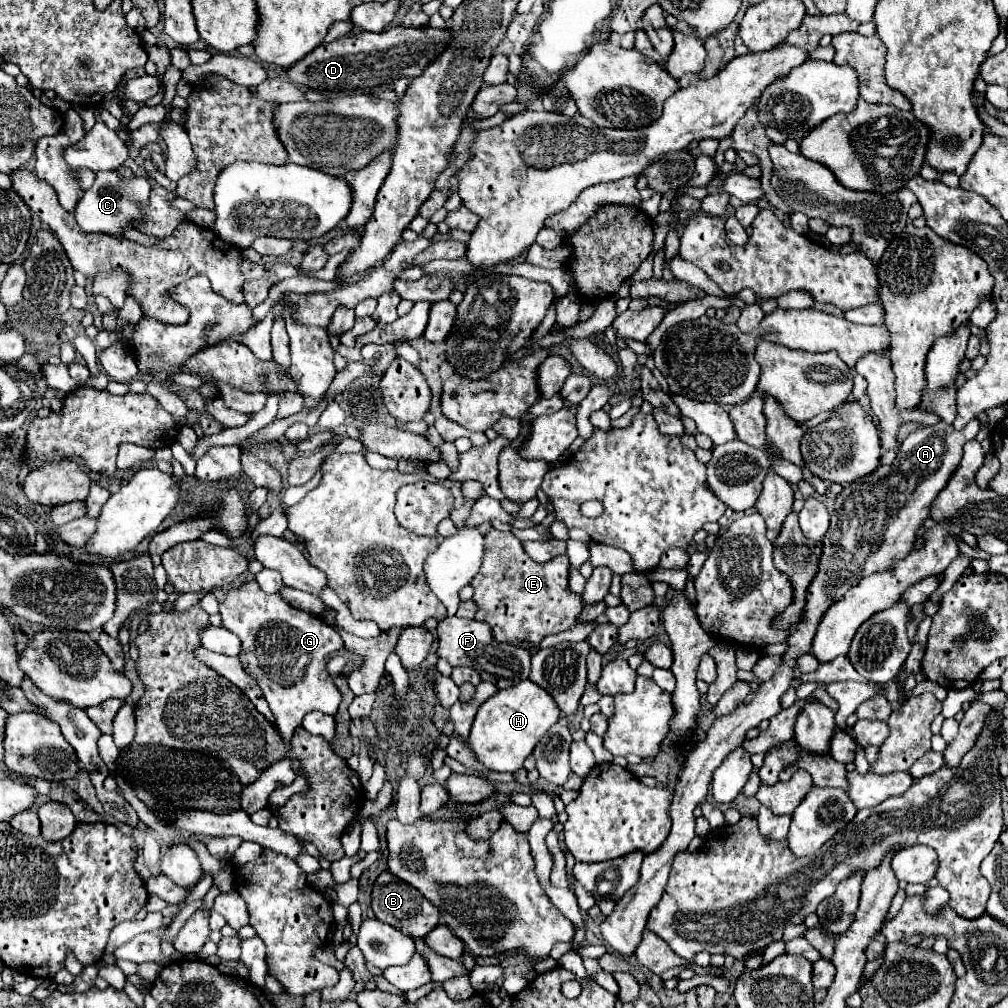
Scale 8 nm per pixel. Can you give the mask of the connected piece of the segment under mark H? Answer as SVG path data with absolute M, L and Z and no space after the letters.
M525 679L509 689L495 693L479 707L465 743L471 747L477 761L485 765L485 769L515 773L523 767L525 757L533 753L539 739L549 731L559 715L561 711L549 697L549 693L533 681Z

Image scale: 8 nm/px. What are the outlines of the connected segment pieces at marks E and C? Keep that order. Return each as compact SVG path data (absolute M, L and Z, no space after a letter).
M493 529L491 537L485 537L485 555L481 569L471 583L471 587L475 589L473 601L479 607L475 619L489 623L493 637L501 643L539 645L543 637L571 629L579 621L583 599L581 595L569 591L567 577L567 555L537 563L527 555L523 543L511 531Z
M101 171L97 173L97 179L93 183L91 189L83 191L73 217L79 223L79 227L87 233L109 233L109 235L117 235L121 237L123 227L131 225L131 219L139 219L141 215L145 215L145 209L149 205L149 183L143 177L135 177L131 181L121 181L117 177L117 173L107 173Z

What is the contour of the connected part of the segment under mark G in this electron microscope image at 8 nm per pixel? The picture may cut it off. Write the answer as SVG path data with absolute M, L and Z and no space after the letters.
M255 579L243 581L225 591L221 617L223 627L241 639L243 649L239 659L243 663L243 669L261 687L275 715L277 731L285 743L289 743L305 713L337 713L341 693L327 671L327 657L337 649L343 649L343 639L331 625L313 613L291 607L279 593L265 593Z

